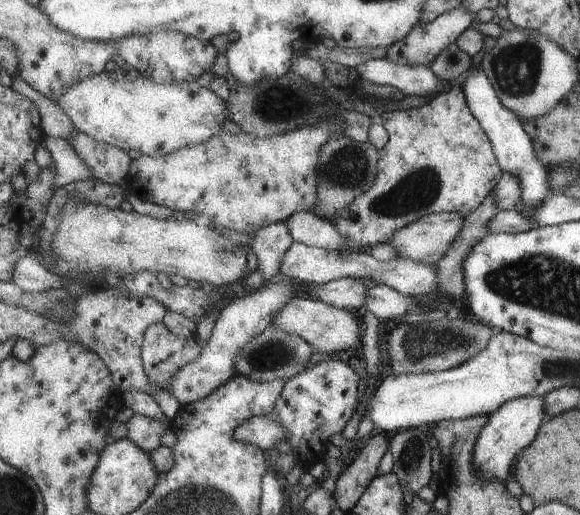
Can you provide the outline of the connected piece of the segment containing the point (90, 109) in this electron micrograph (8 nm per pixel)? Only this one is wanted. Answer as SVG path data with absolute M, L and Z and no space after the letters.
M106 72L87 77L85 80L73 85L72 88L58 98L62 109L74 120L78 131L98 138L119 148L130 151L138 149L142 154L152 157L165 156L186 146L204 143L211 137L217 136L222 129L222 123L230 119L231 111L227 101L221 99L207 87L198 82L172 82L159 84L150 78L140 76L134 81L117 77L113 72L110 79Z

